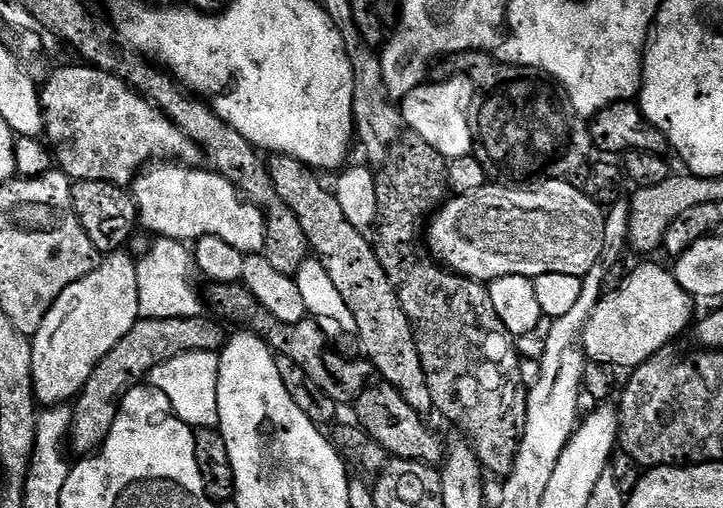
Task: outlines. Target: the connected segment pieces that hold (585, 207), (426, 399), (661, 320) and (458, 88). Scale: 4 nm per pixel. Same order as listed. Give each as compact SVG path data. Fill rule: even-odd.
M544 180L536 187L489 182L478 190L470 190L461 196L453 195L427 225L426 244L431 255L459 276L481 282L507 276L535 278L546 274L570 274L583 278L600 261L605 209L600 209L601 205L590 199L588 193L561 180Z
M283 154L269 155L266 163L277 198L294 210L308 239L309 249L315 259L322 262L330 282L334 282L334 290L338 290L340 301L348 308L351 323L356 323L360 348L365 352L361 353L378 373L379 379L406 398L406 406L421 414L431 413L430 386L426 386L426 374L422 370L422 358L418 358L412 327L390 278L386 278L386 270L382 270L382 262L378 262L373 241L369 237L367 240L361 229L346 222L346 214L342 214L342 206L338 206L335 191L328 189L327 192L319 180L321 177L308 165Z
M640 264L624 280L624 285L617 292L609 291L600 301L588 325L584 328L582 343L589 361L597 360L603 364L611 364L617 369L635 370L639 364L644 364L651 356L659 356L669 347L671 340L676 340L684 332L688 323L691 325L693 297L682 290L675 275L668 272L660 264Z
M455 74L449 80L440 80L437 84L425 82L419 84L402 101L404 122L408 132L418 134L425 142L430 142L444 159L457 160L473 155L474 152L474 97L476 91L470 78Z

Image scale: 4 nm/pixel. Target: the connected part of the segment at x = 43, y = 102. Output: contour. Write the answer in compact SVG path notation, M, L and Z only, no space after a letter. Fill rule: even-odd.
M87 62L60 68L49 75L40 88L40 105L44 111L46 140L54 153L55 163L73 182L110 182L131 185L142 169L153 162L179 162L189 166L205 163L198 145L147 96L140 95L127 79L111 76L111 71Z

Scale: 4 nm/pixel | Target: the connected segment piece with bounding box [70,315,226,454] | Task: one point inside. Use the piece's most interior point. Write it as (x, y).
(150, 342)

